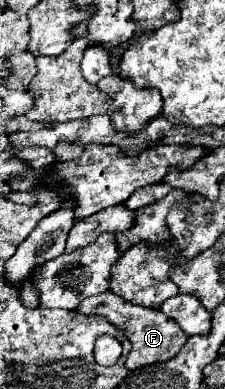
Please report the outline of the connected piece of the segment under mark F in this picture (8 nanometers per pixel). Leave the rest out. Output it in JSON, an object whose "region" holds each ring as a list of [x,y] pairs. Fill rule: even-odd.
{"region":[[[109,291],[101,293],[101,295],[87,297],[85,301],[81,301],[77,311],[83,315],[105,317],[111,325],[115,325],[117,329],[121,329],[125,333],[125,337],[131,341],[131,351],[125,361],[125,367],[129,371],[157,363],[157,361],[165,361],[169,357],[175,357],[181,351],[181,345],[185,345],[185,341],[189,337],[187,333],[181,331],[181,327],[173,319],[165,317],[159,309],[145,309],[141,305],[129,305],[129,303],[121,301],[121,297],[117,297],[115,293],[109,293]]]}

